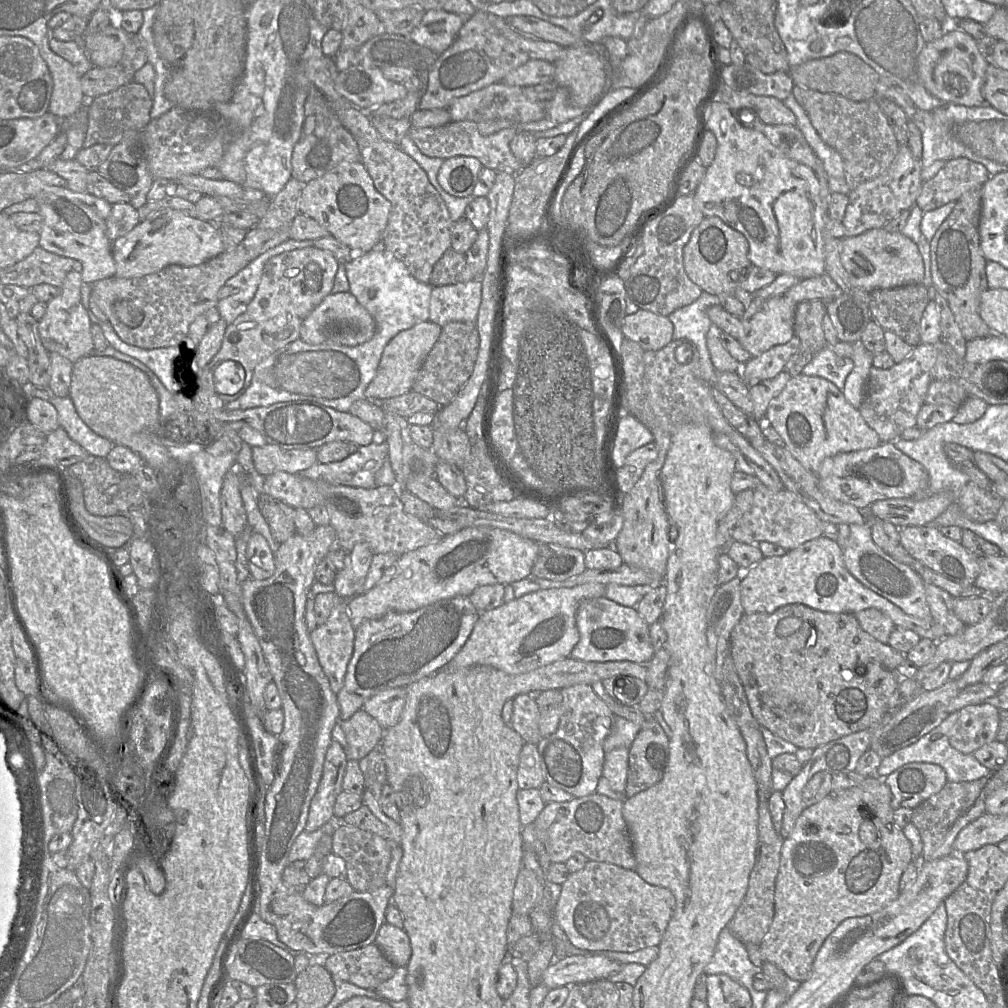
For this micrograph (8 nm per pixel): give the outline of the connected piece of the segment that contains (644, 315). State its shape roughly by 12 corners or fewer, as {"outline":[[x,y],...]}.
{"outline":[[639,309],[624,317],[622,337],[644,351],[673,340],[668,316]]}

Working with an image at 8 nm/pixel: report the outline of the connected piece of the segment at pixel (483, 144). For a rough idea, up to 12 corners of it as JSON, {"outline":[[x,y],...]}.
{"outline":[[478,123],[411,127],[428,157],[470,156],[515,175],[523,168],[510,142],[514,127],[483,136]]}

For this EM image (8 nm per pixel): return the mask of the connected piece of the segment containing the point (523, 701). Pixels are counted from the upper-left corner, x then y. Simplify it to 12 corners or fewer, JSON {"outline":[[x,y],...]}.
{"outline":[[528,693],[513,698],[511,726],[537,746],[539,709]]}

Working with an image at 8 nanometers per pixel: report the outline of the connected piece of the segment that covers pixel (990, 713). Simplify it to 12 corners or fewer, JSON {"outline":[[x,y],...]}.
{"outline":[[968,705],[948,733],[953,748],[973,754],[996,740],[997,707]]}

